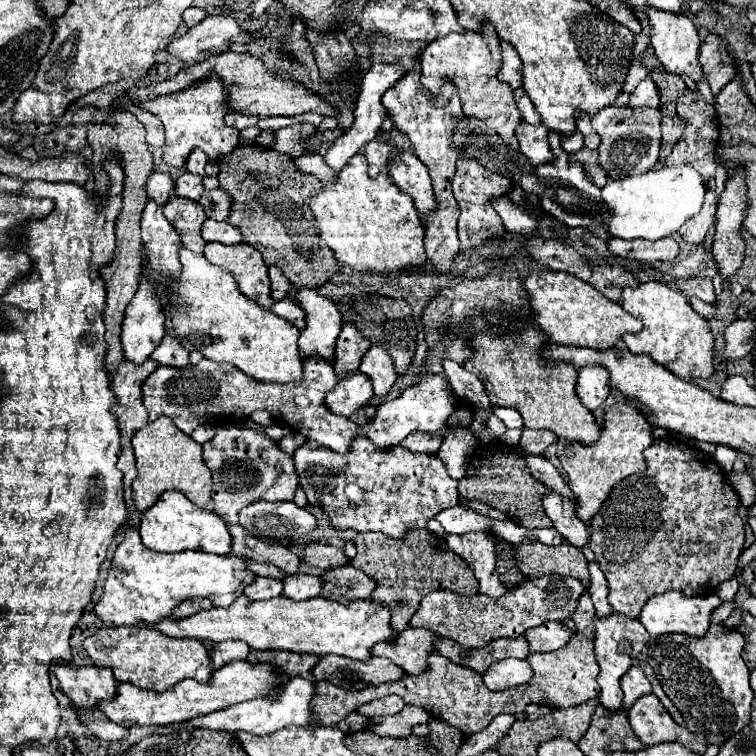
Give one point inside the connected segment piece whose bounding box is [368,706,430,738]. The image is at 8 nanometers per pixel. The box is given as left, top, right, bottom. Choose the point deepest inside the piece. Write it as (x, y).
(400, 725)

